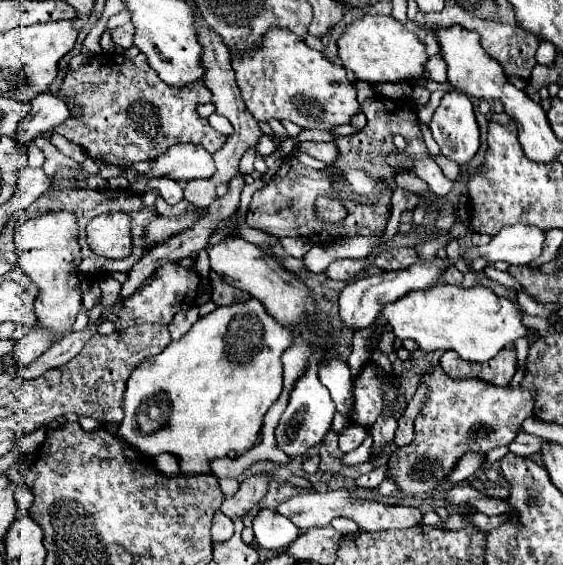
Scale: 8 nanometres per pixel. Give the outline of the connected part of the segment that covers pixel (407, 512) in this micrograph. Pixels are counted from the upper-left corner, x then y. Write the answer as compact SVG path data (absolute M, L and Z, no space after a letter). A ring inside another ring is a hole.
M338 488L332 492L300 492L298 496L292 496L290 500L282 502L278 506L278 512L282 516L286 516L288 520L292 520L296 524L296 528L300 528L302 532L310 530L310 528L322 528L322 526L330 526L330 522L334 518L350 518L358 524L360 530L366 532L376 532L376 530L390 530L390 528L410 528L422 522L422 512L418 508L412 506L386 506L374 500L360 500L354 498L354 494L346 488Z

